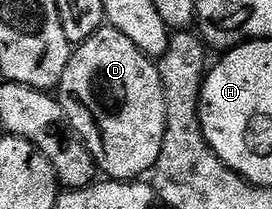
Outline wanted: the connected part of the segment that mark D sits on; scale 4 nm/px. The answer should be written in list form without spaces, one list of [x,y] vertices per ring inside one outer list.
[[[105,24],[94,32],[94,36],[90,36],[90,40],[79,43],[79,45],[73,49],[72,59],[66,64],[66,72],[62,76],[58,87],[58,101],[60,107],[66,112],[68,122],[72,125],[72,131],[84,141],[86,148],[92,153],[92,159],[96,162],[97,171],[99,171],[105,179],[131,182],[139,179],[141,176],[147,175],[149,171],[155,167],[158,156],[162,152],[162,140],[166,132],[166,100],[164,99],[164,89],[162,88],[162,80],[160,79],[159,65],[157,65],[153,59],[147,58],[146,55],[136,47],[134,40],[128,39],[127,36],[122,36],[122,32],[118,32],[112,26]]]

